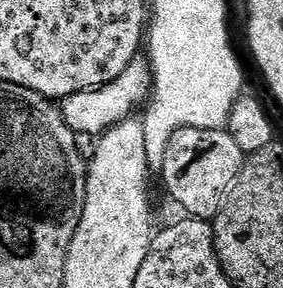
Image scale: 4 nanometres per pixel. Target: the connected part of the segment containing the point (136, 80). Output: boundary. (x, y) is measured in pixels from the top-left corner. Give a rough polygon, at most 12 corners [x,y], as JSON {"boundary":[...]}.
{"boundary":[[138,58],[111,82],[60,101],[78,137],[99,138],[148,101],[153,70]]}

